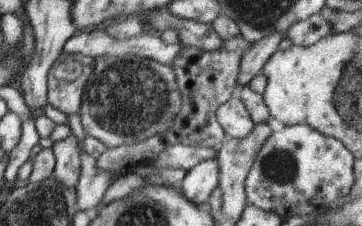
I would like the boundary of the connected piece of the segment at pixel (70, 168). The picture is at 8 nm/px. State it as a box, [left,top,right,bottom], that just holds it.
[52,133,81,188]

